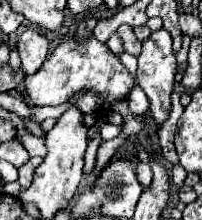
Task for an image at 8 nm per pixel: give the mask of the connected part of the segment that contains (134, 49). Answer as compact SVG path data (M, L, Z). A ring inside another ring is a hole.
M120 26L116 34L120 36L120 40L122 40L122 44L124 44L124 50L126 50L126 52L132 52L134 56L138 56L138 54L140 54L142 44L138 42L138 38L134 36L134 32L132 32L132 28L130 28L130 26Z

